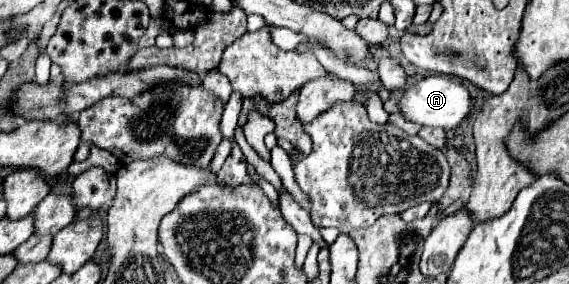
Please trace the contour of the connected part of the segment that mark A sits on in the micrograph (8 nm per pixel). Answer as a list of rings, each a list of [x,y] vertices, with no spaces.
[[[430,75],[424,79],[412,81],[406,89],[402,99],[398,101],[400,113],[418,125],[430,125],[430,127],[442,127],[442,129],[454,129],[472,109],[472,99],[468,95],[468,89],[450,77]]]

